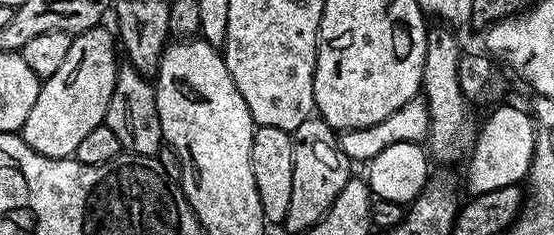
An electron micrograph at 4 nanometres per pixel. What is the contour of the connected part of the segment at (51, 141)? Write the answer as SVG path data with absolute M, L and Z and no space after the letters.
M102 25L95 26L91 30L86 30L84 34L76 34L71 39L71 47L65 55L65 61L61 63L61 68L53 72L53 76L42 79L37 104L33 104L33 109L29 111L29 116L25 116L25 124L21 131L21 137L33 152L41 152L41 156L50 158L70 158L77 152L77 144L88 134L93 132L93 128L104 125L109 100L115 91L115 81L119 75L121 58L115 55L117 52L117 38L110 30L103 30Z

